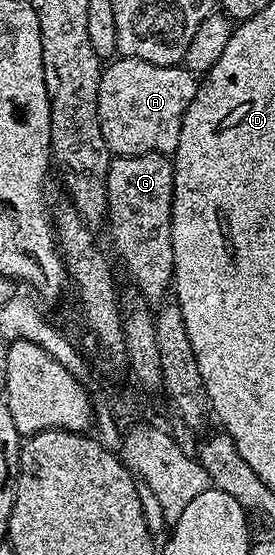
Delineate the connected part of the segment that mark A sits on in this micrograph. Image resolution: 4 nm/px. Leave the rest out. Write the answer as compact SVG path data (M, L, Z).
M133 56L113 59L101 71L98 86L98 118L102 126L102 138L106 138L108 149L116 156L175 152L178 146L178 134L182 134L182 118L190 102L194 102L197 87L197 77L183 66L154 66Z

